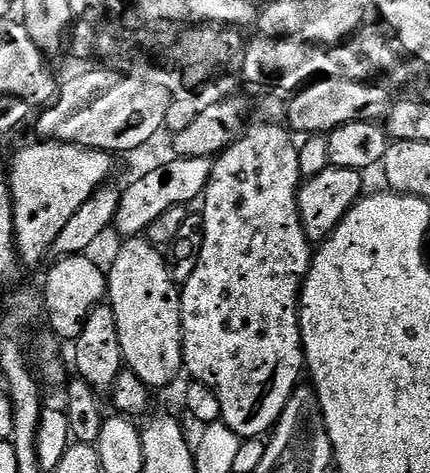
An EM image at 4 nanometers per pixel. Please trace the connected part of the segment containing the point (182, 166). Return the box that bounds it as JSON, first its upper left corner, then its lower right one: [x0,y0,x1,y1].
[114,157,213,236]

